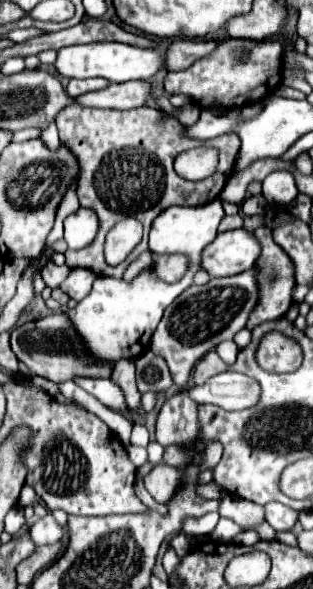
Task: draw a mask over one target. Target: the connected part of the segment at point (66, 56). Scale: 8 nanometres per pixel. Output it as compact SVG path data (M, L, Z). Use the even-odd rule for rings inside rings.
M95 42L81 46L67 46L57 52L55 72L65 78L107 78L109 82L147 80L163 66L163 52L159 48L135 48L121 42Z

